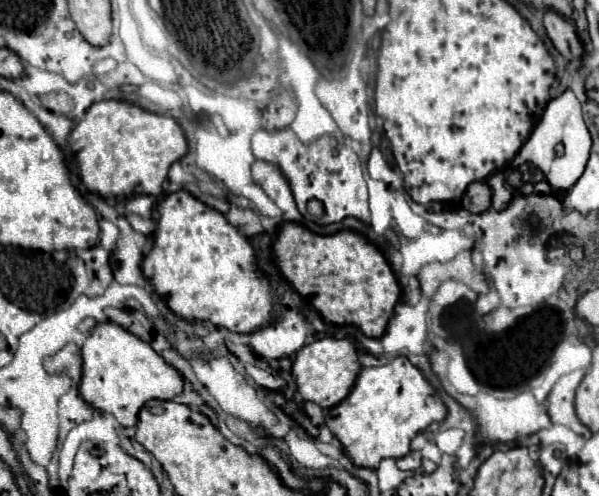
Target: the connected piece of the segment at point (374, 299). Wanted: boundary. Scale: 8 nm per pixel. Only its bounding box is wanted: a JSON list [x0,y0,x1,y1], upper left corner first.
[272,222,400,338]

